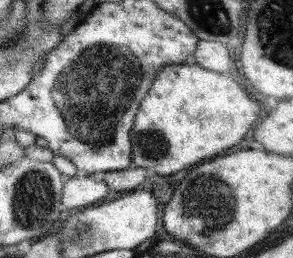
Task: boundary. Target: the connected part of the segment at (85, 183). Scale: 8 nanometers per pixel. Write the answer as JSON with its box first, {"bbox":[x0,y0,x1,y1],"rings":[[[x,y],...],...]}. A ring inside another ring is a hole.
{"bbox":[61,174,107,211],"rings":[[[82,174],[75,178],[66,178],[61,189],[61,204],[69,211],[80,210],[101,200],[107,195],[107,191],[104,182],[95,182]]]}

